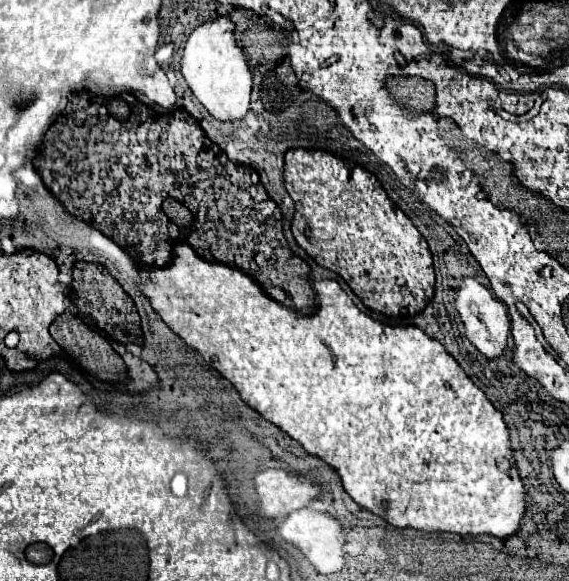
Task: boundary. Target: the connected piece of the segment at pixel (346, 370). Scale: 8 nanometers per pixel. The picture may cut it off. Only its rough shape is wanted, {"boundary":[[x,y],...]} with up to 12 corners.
{"boundary":[[189,245],[139,271],[241,399],[399,529],[515,535],[509,429],[445,347]]}

